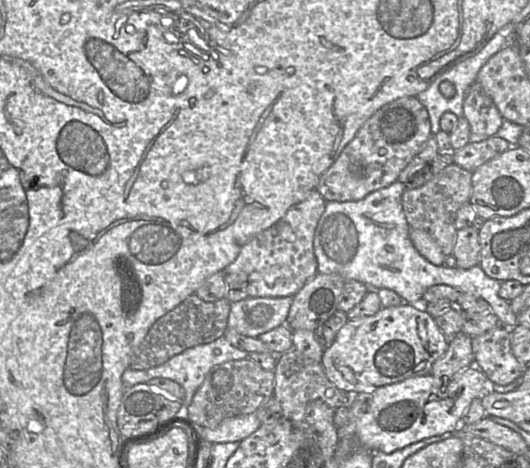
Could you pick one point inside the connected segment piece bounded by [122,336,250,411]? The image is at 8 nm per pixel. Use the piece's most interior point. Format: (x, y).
(189, 368)

